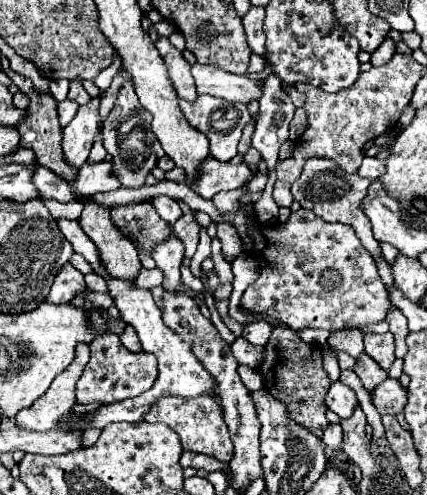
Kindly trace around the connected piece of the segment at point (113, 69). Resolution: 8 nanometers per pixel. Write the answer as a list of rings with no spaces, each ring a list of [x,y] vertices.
[[[111,64],[111,66],[109,66],[109,68],[105,68],[103,72],[99,72],[99,76],[95,78],[95,84],[99,86],[99,90],[101,90],[101,92],[103,92],[105,88],[109,88],[109,84],[111,84],[111,80],[113,80],[113,76],[117,74],[117,70],[119,70],[119,68],[121,68],[121,66],[113,66],[113,64]]]

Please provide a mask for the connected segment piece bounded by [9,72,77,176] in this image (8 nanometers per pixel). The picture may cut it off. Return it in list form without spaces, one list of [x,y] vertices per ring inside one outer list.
[[[9,72],[9,76],[11,76],[13,84],[29,98],[29,106],[25,108],[25,118],[17,124],[17,130],[21,134],[21,146],[31,148],[37,156],[37,162],[45,164],[47,168],[53,168],[53,172],[57,172],[59,176],[73,176],[73,172],[77,168],[69,168],[69,164],[65,164],[63,152],[61,152],[61,126],[57,120],[57,100],[49,92],[37,92],[33,88],[31,78],[25,78],[17,72]]]

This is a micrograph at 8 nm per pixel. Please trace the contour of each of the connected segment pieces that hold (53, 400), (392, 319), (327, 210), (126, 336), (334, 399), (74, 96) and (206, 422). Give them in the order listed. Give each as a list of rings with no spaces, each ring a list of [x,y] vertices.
[[[79,344],[75,348],[73,362],[51,382],[49,390],[33,402],[27,410],[21,410],[15,416],[17,428],[45,432],[57,428],[61,418],[69,414],[75,406],[75,382],[79,380],[83,368],[89,362],[89,346]]]
[[[395,304],[389,306],[389,312],[387,312],[387,318],[385,320],[389,324],[389,332],[393,332],[393,336],[395,336],[395,344],[397,344],[395,356],[397,358],[403,358],[407,354],[407,344],[405,344],[405,338],[409,334],[407,320],[405,320],[405,316],[399,312],[399,308]]]
[[[313,158],[305,164],[303,168],[303,174],[297,182],[293,182],[293,188],[291,188],[291,194],[293,198],[303,206],[303,208],[309,208],[313,210],[319,218],[327,220],[327,222],[341,222],[341,224],[349,224],[353,226],[353,230],[357,232],[361,244],[375,256],[375,262],[379,266],[379,276],[385,284],[385,288],[391,288],[393,284],[393,276],[391,276],[391,268],[389,268],[389,262],[385,260],[381,248],[379,248],[379,242],[373,238],[373,232],[371,232],[371,222],[369,218],[365,216],[365,212],[361,210],[361,202],[363,198],[367,196],[367,186],[371,184],[371,180],[367,178],[361,178],[359,174],[347,174],[347,172],[341,172],[337,168],[337,164],[333,164],[331,160],[321,160],[321,158]]]
[[[127,326],[127,328],[119,334],[119,340],[121,340],[123,346],[125,346],[127,350],[131,350],[131,352],[139,352],[139,350],[141,350],[141,342],[139,342],[139,338],[137,338],[137,332],[135,332],[131,326]]]
[[[337,380],[329,388],[325,404],[327,404],[329,410],[333,410],[335,414],[339,414],[341,418],[349,418],[359,402],[357,402],[355,392],[349,386],[345,386],[341,380]]]
[[[71,82],[71,88],[69,88],[69,94],[67,94],[69,100],[75,100],[79,104],[89,104],[91,102],[91,96],[87,94],[87,90],[83,88],[81,82]]]
[[[163,396],[161,400],[157,400],[153,410],[147,412],[145,420],[163,422],[169,428],[173,428],[179,434],[185,450],[207,454],[221,462],[229,462],[233,456],[233,442],[229,438],[227,424],[223,420],[223,408],[221,404],[217,404],[217,400],[209,400],[209,396],[203,396],[201,400],[177,400],[177,396],[175,398]]]

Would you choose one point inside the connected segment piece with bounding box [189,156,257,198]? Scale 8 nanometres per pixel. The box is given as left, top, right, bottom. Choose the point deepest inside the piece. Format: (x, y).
(215, 176)

